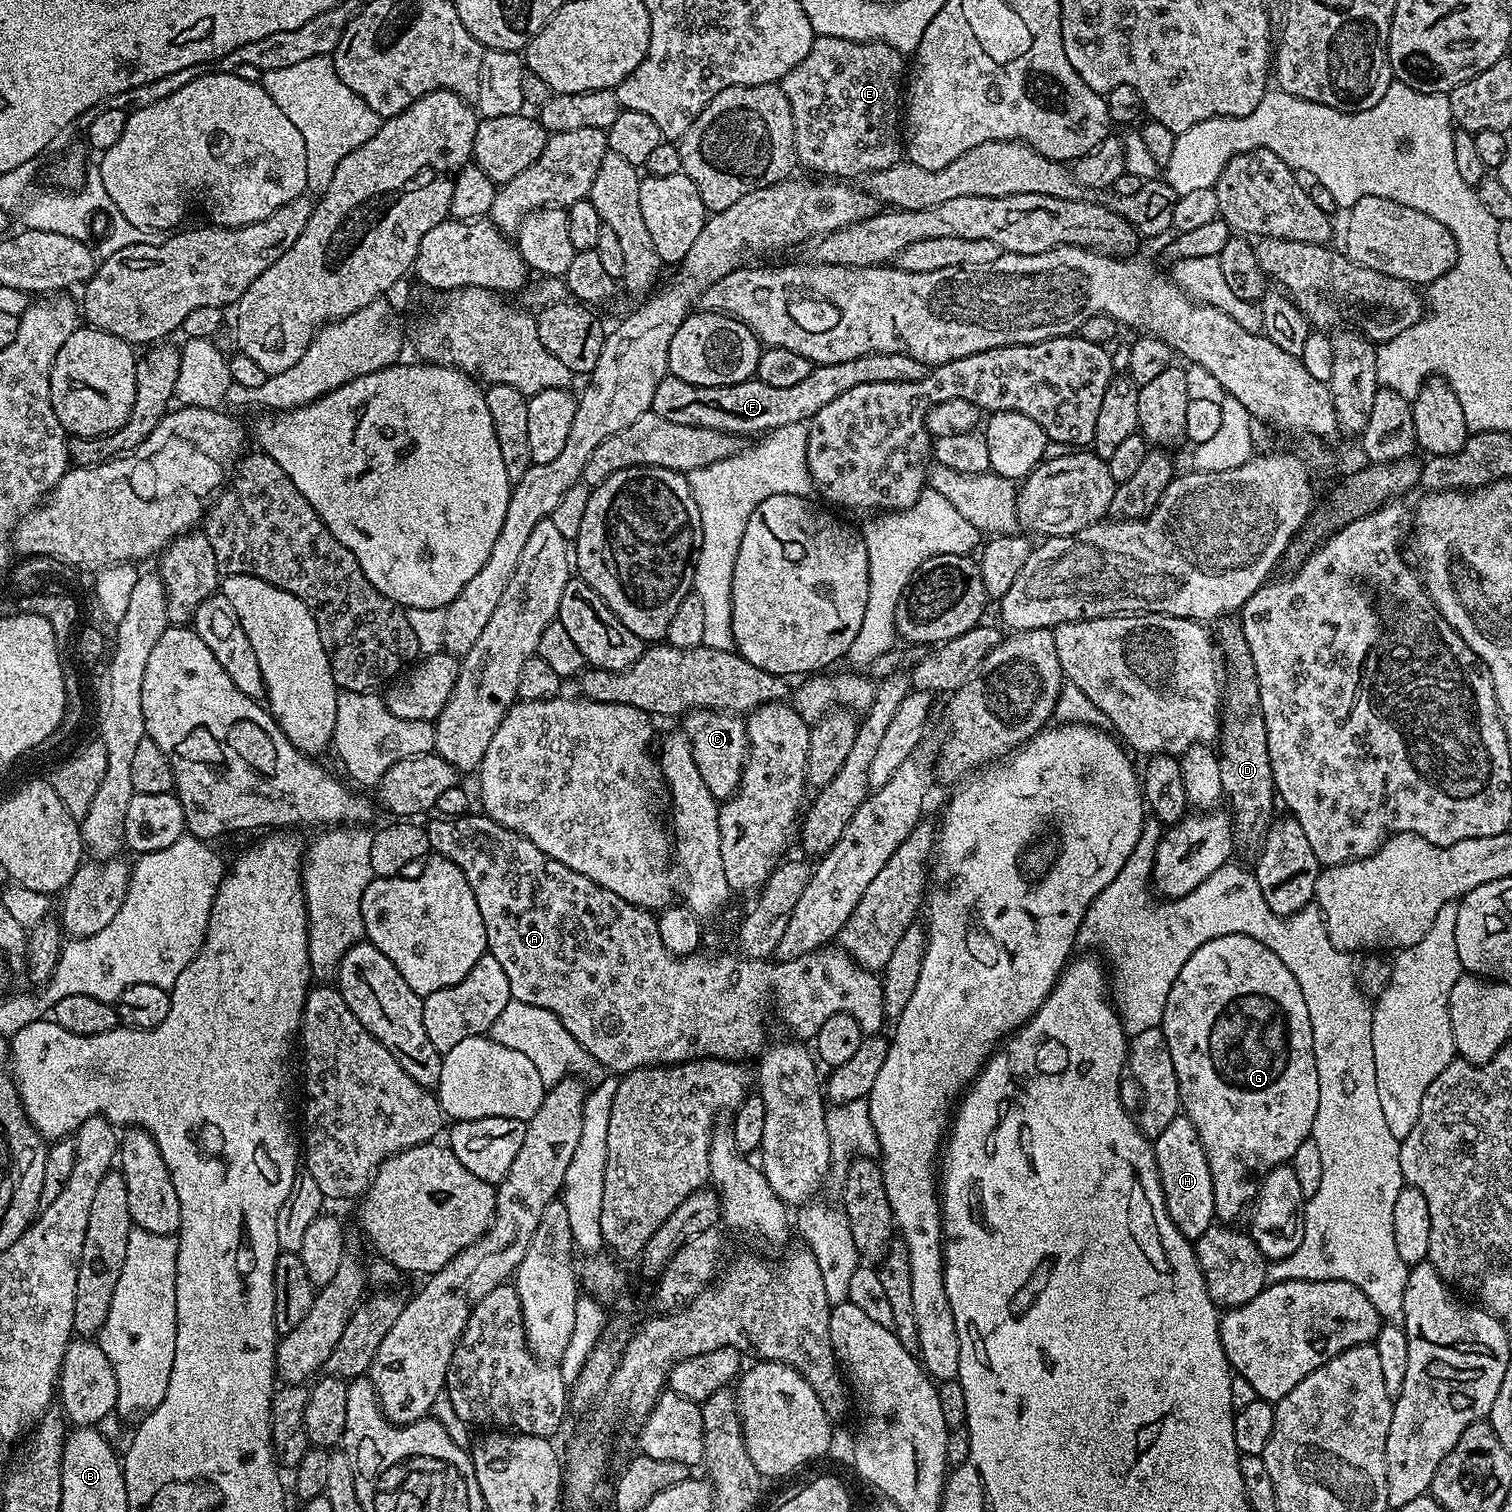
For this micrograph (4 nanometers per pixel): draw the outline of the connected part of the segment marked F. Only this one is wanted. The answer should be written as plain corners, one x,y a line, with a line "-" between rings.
866,354
862,358
850,358
850,362
813,367
812,373
794,386
770,386
759,378
730,386
694,386
669,374
658,382
658,390
654,390
651,411
684,426
706,426
747,438
755,432
769,434
776,428
803,425
811,421
822,406
846,394
846,390
854,390
854,386
866,386
866,382
918,382
929,371
929,365
918,362
918,358
910,358
910,354

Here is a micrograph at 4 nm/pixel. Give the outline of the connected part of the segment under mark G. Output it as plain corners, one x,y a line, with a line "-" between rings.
1230,934
1214,938
1206,942
1206,946
1198,946
1198,950
1194,950
1194,954
1186,958
1186,966
1182,966
1178,978
1174,978
1174,986
1170,986
1170,994
1166,994
1166,1010
1162,1014
1159,1028
1164,1031
1166,1046
1170,1046
1170,1058
1174,1061
1174,1074
1178,1078
1183,1115
1194,1122
1194,1130
1198,1130
1198,1138
1210,1166
1216,1215
1221,1221
1236,1222
1232,1220
1249,1211
1267,1172
1274,1170
1279,1164
1289,1163
1294,1150
1298,1150
1298,1146
1302,1146
1302,1142
1309,1140
1312,1135
1314,1114
1318,1114
1318,1066
1314,1062
1314,1034
1310,1026
1310,1010
1306,1010
1306,998
1302,998
1302,989
1298,987
1298,982
1294,982
1294,974
1290,974
1290,970
1282,966
1282,958
1278,958
1274,950
1262,946
1262,942
1246,934

